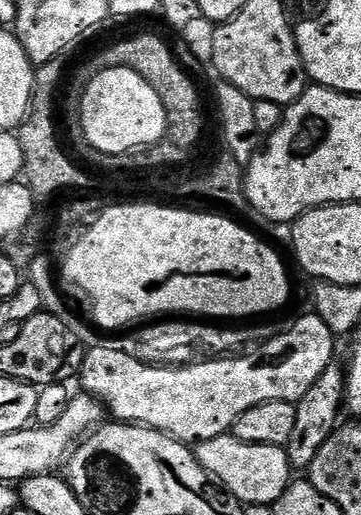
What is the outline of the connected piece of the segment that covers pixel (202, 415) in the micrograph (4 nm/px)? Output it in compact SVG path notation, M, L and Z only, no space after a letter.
M308 312L291 326L291 331L281 332L273 340L250 356L242 358L215 358L211 362L197 362L194 366L150 366L147 362L137 360L125 352L117 352L117 348L105 348L96 344L83 355L83 367L79 369L78 381L83 381L82 389L93 398L98 398L108 411L115 413L118 421L140 426L150 426L152 430L162 430L178 442L198 444L213 436L228 433L235 421L249 408L257 408L257 404L270 402L294 402L301 400L313 384L317 384L317 376L325 372L336 361L335 342L337 336L321 320L321 316Z

